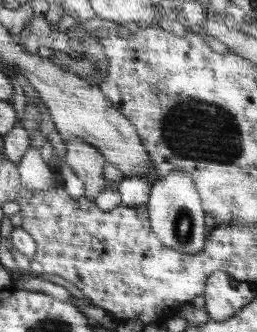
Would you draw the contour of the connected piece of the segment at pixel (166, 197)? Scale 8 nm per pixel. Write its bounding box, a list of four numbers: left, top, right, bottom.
[147,170,207,255]

